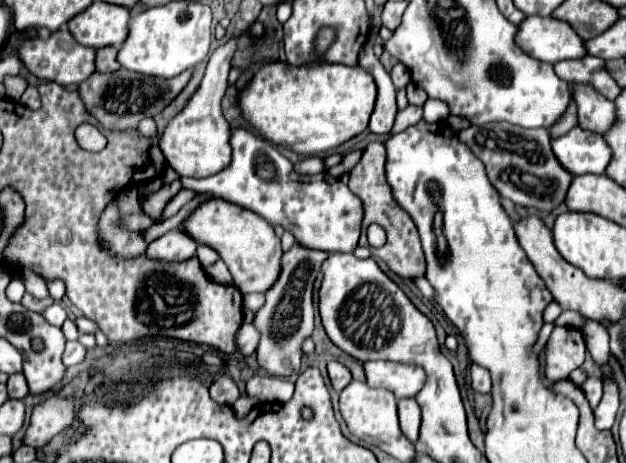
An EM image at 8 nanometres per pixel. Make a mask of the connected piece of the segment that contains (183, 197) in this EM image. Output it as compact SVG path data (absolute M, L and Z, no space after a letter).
M181 190L181 192L167 204L167 208L165 208L165 218L173 216L173 214L175 214L183 204L187 204L193 196L195 196L195 192L191 192L191 190Z

